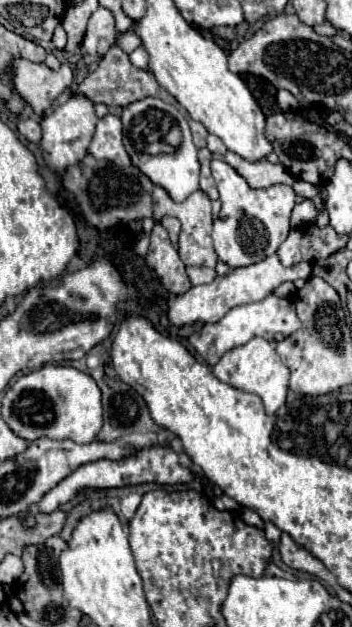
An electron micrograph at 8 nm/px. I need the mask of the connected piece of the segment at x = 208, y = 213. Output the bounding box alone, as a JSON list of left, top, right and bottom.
[152,186,216,268]

